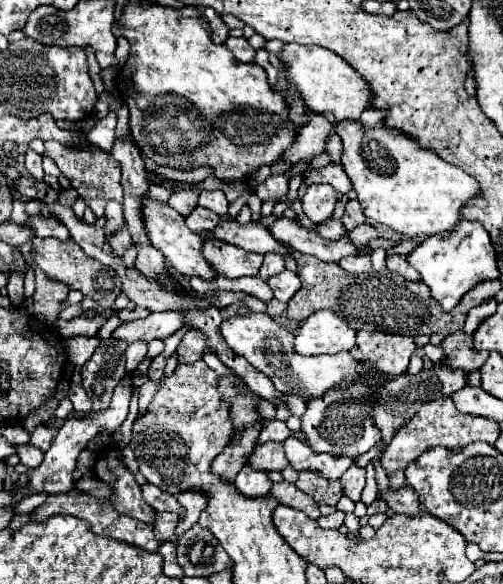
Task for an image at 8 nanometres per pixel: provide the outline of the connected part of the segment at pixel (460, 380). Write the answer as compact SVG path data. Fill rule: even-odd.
M431 367L421 371L415 377L409 377L407 373L403 377L395 377L387 383L387 389L383 389L383 393L379 393L379 401L375 407L375 421L379 421L379 429L383 429L383 443L387 445L391 435L395 435L395 431L409 419L413 417L415 409L419 409L419 405L439 399L439 397L447 397L451 393L455 393L457 389L461 389L463 385L467 385L467 377L463 377L463 373L459 373L459 369L447 369L447 367Z

